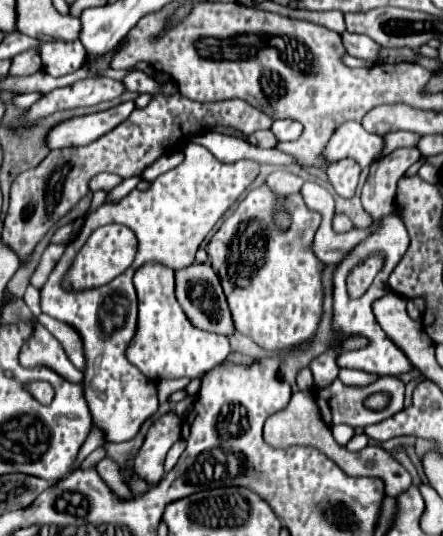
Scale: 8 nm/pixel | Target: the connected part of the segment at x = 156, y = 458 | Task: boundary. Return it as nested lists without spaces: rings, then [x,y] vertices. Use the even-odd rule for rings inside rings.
[[[171,411],[157,419],[145,437],[143,447],[135,457],[135,473],[147,481],[147,485],[157,485],[163,473],[163,461],[169,447],[181,437],[181,419]]]

